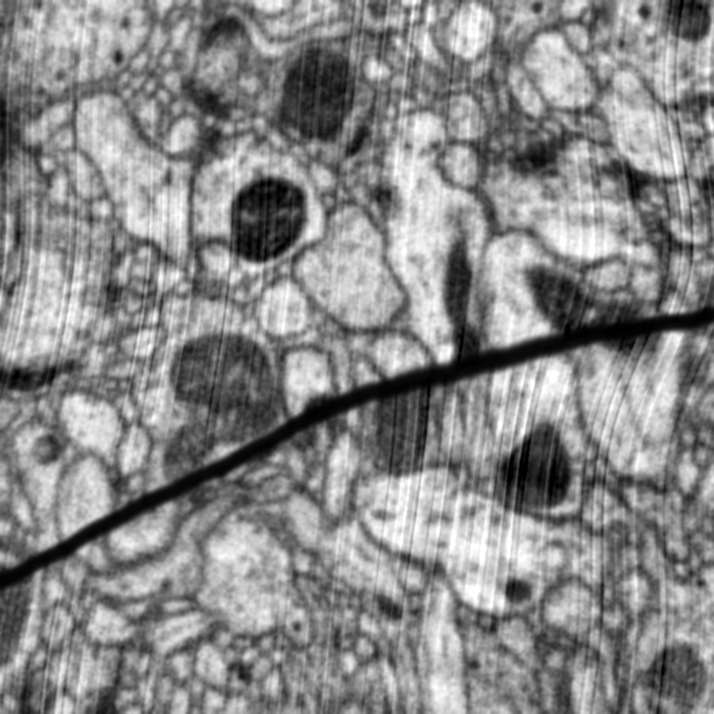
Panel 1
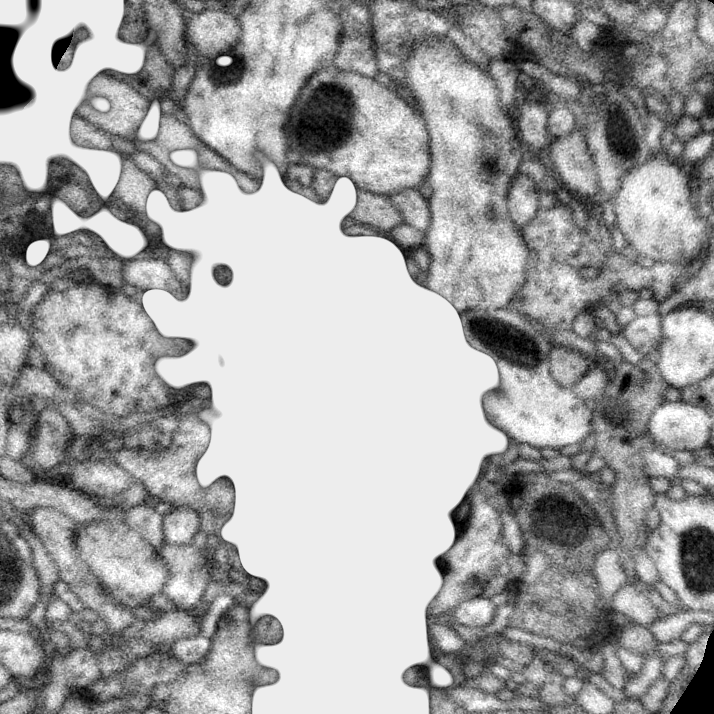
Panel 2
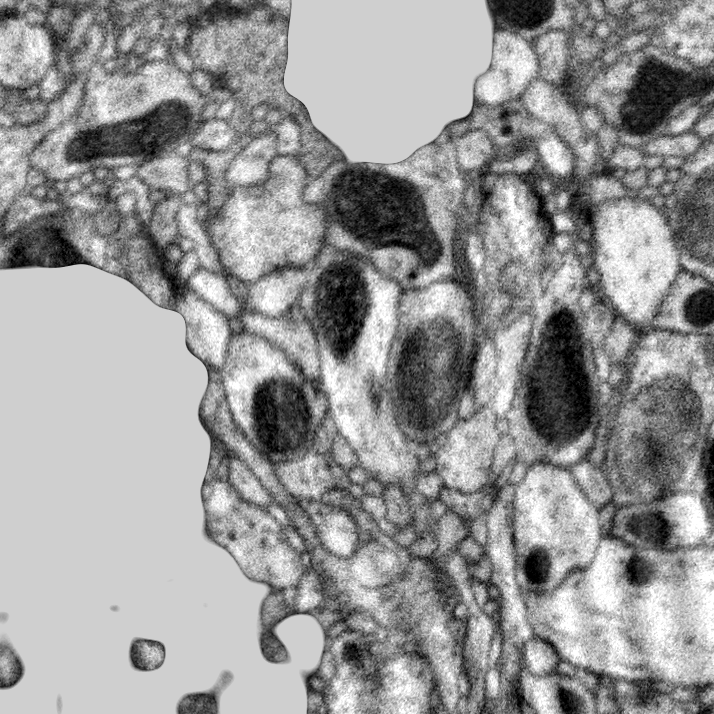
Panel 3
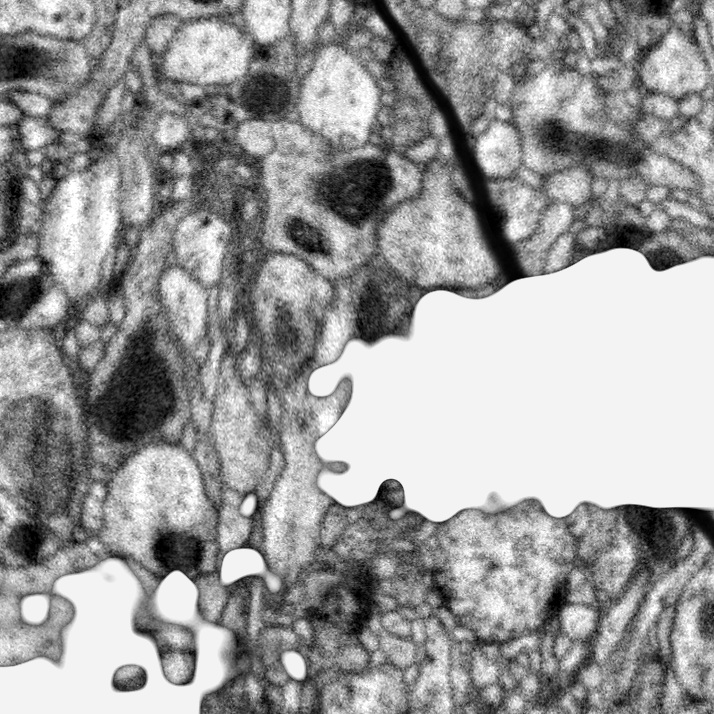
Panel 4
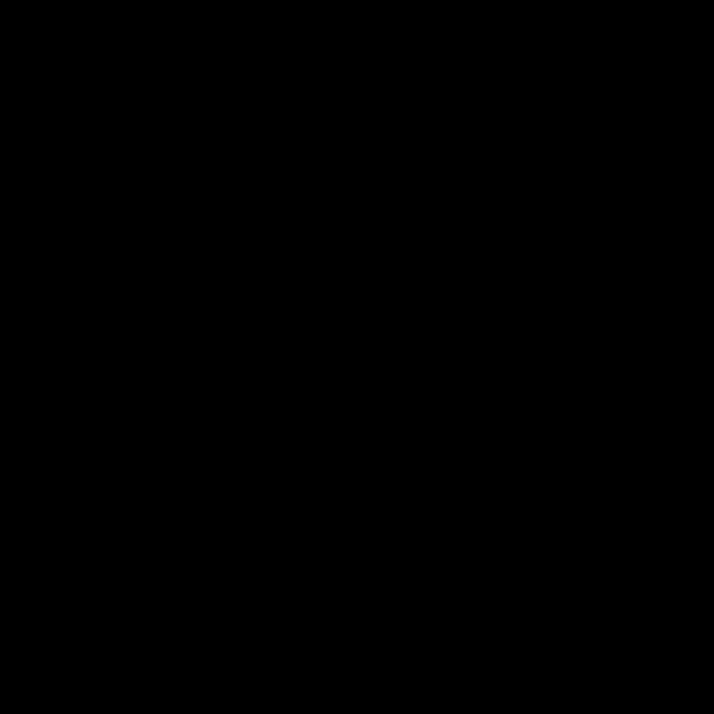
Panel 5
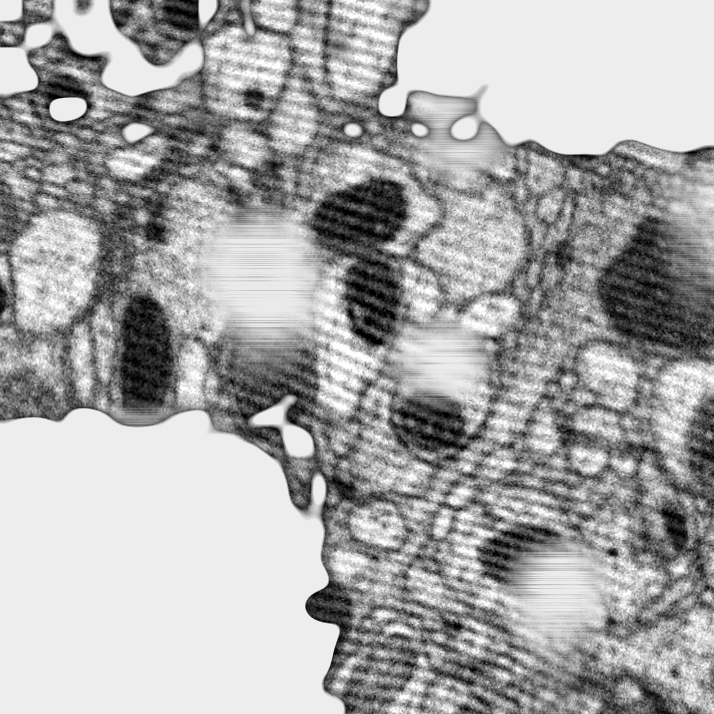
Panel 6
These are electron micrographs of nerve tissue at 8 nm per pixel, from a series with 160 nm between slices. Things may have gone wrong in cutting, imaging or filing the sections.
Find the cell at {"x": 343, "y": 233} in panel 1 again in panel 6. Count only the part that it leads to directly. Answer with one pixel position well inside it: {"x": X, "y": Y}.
{"x": 482, "y": 244}

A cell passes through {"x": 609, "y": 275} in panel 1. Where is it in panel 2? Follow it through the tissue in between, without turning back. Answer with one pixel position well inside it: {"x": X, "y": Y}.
{"x": 521, "y": 203}

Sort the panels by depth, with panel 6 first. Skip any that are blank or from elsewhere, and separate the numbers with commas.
6, 3, 4, 2, 1

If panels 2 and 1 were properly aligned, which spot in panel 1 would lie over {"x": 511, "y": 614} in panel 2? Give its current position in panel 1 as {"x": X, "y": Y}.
{"x": 206, "y": 105}

